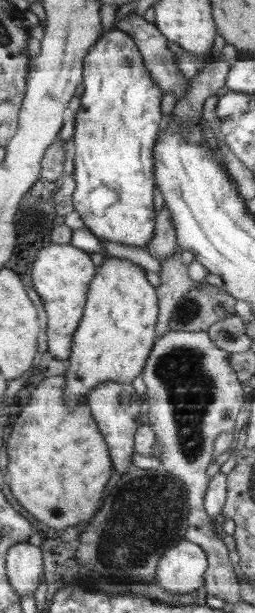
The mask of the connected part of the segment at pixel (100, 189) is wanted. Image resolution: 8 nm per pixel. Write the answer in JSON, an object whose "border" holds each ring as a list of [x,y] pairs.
{"border":[[[112,28],[96,41],[84,63],[84,93],[75,114],[74,211],[80,214],[84,224],[101,241],[120,242],[146,248],[155,236],[154,228],[154,142],[162,122],[162,93],[159,83],[151,77],[142,62],[142,52],[127,31]]]}

